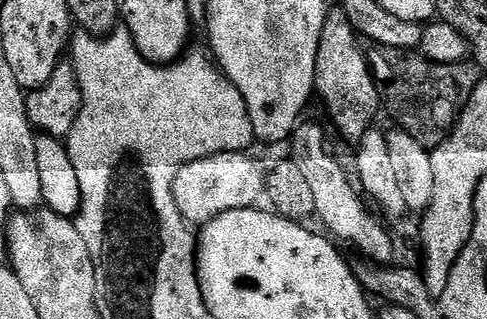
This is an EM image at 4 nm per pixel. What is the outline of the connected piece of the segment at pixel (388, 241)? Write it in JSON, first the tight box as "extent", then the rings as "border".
{"extent":[290,121,396,264],"border":[[[307,121],[301,122],[290,136],[291,143],[291,162],[296,163],[298,169],[302,169],[307,183],[310,184],[314,196],[315,218],[324,222],[325,229],[323,228],[323,230],[333,240],[339,241],[341,244],[349,243],[354,250],[361,251],[368,258],[365,260],[369,264],[391,264],[395,260],[392,258],[396,255],[396,247],[392,244],[392,235],[364,208],[364,203],[360,200],[361,192],[358,190],[353,176],[351,179],[344,172],[343,165],[332,156],[332,151],[328,148],[328,135],[324,132],[323,125],[307,123]]]}

